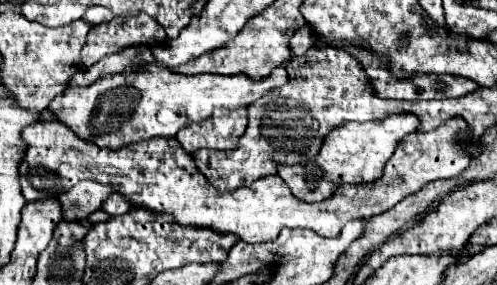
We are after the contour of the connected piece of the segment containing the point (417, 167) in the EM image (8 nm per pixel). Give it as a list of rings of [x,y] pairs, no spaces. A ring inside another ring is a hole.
[[[452,117],[430,133],[414,131],[406,135],[384,165],[384,175],[378,181],[372,181],[370,185],[340,185],[334,191],[334,197],[328,197],[322,203],[304,203],[290,193],[290,187],[278,175],[262,177],[250,187],[218,193],[218,189],[214,189],[196,169],[192,155],[186,153],[174,137],[124,145],[114,151],[82,141],[60,121],[36,121],[22,129],[22,141],[26,143],[26,149],[18,173],[26,201],[60,195],[70,191],[82,179],[94,179],[116,185],[116,191],[126,195],[134,205],[154,213],[174,215],[180,225],[234,233],[246,243],[274,241],[284,227],[302,227],[312,229],[322,237],[338,237],[346,221],[370,219],[392,209],[398,201],[420,191],[430,181],[458,177],[470,163],[470,149],[478,149],[478,141],[472,141],[466,121],[462,117]]]

